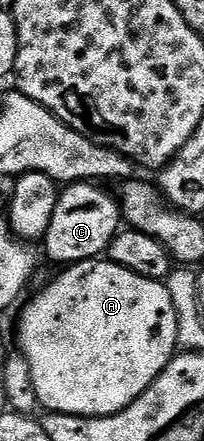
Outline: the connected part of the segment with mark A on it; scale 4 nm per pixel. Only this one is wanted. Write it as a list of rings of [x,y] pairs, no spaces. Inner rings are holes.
[[[107,257],[97,259],[86,259],[80,263],[72,263],[64,266],[63,271],[44,291],[39,291],[31,300],[28,298],[22,304],[23,312],[19,315],[19,347],[18,350],[29,363],[29,373],[33,375],[33,389],[37,389],[40,408],[48,412],[56,411],[66,415],[84,415],[86,419],[100,419],[102,415],[116,415],[118,411],[123,411],[149,385],[153,385],[155,378],[169,366],[171,360],[177,354],[179,342],[177,341],[177,309],[173,309],[173,297],[169,293],[166,282],[157,279],[147,279],[139,276],[117,263],[112,263]]]

